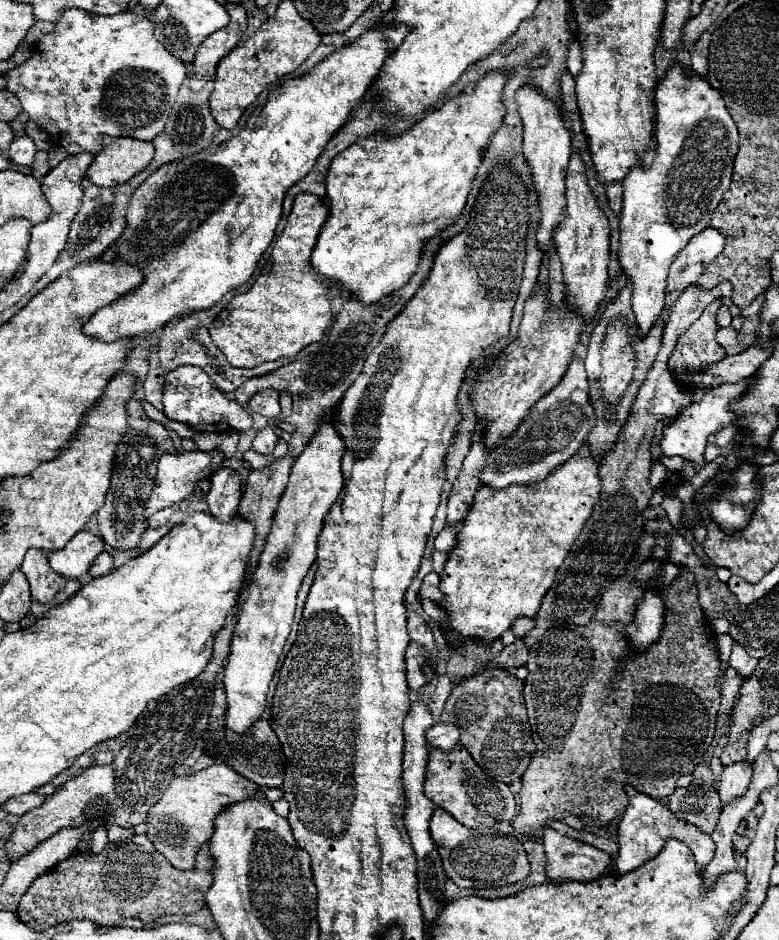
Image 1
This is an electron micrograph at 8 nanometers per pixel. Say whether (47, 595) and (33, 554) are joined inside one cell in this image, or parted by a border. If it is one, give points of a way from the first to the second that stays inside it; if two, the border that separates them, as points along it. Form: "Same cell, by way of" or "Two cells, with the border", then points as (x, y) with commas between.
Same cell, by way of (35, 587)

